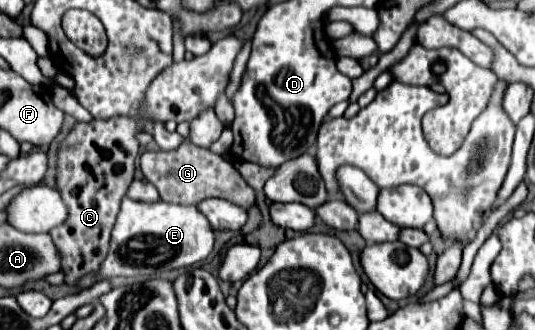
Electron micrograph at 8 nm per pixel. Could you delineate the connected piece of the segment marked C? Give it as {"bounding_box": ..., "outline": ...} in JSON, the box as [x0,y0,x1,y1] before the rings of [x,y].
{"bounding_box":[51,119,139,285],"outline":[[[93,119],[93,123],[77,123],[75,129],[61,143],[57,185],[63,195],[63,201],[69,207],[69,217],[67,217],[67,223],[51,229],[51,237],[55,239],[55,245],[59,247],[63,255],[63,271],[65,271],[67,285],[75,285],[83,275],[99,271],[99,265],[103,263],[107,255],[111,227],[115,225],[121,199],[133,181],[135,159],[139,157],[139,143],[135,141],[137,133],[139,133],[139,127],[135,127],[131,119],[111,119],[107,123]]]}

